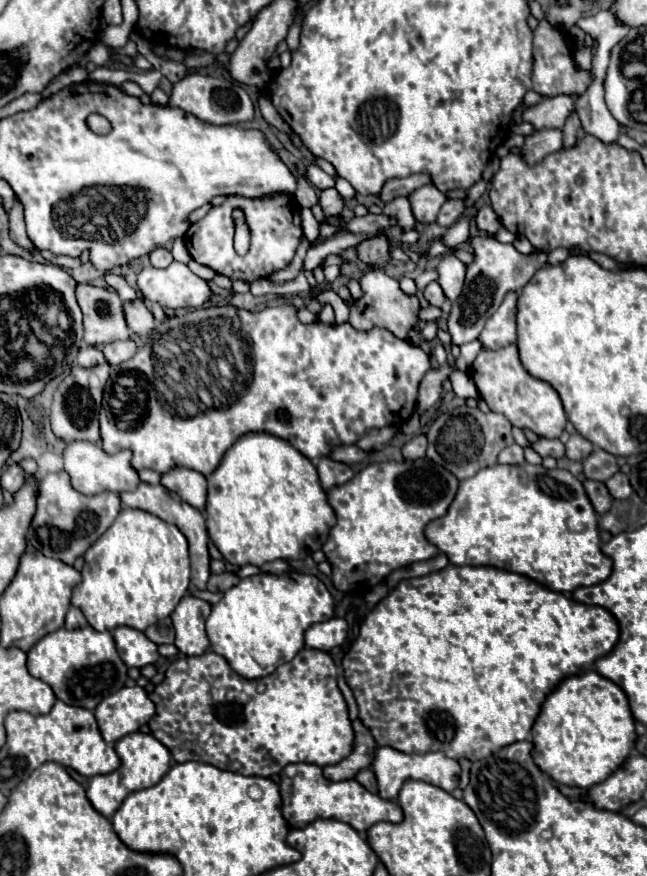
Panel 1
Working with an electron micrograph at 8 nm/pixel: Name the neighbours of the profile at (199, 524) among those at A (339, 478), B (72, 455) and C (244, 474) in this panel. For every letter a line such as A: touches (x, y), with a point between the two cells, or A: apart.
A: apart
B: touches (132, 489)
C: touches (206, 526)

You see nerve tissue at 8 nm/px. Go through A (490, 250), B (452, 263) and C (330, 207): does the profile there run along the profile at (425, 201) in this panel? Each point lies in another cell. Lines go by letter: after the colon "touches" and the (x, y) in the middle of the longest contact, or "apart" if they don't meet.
A: apart
B: apart
C: apart

